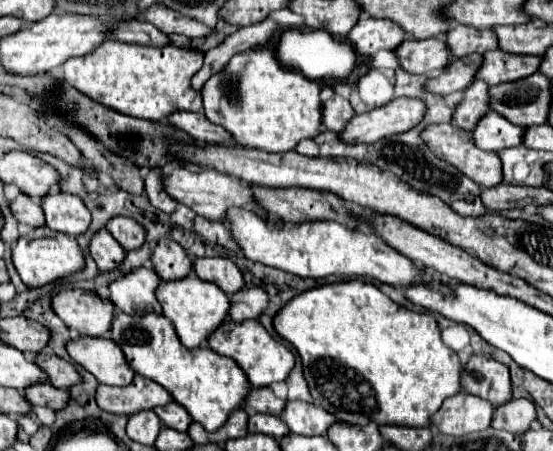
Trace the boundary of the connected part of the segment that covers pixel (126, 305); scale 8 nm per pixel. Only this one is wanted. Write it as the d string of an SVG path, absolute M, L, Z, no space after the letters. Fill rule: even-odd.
M143 265L111 281L109 299L117 309L129 315L135 315L135 313L157 313L159 315L161 305L157 303L157 297L155 297L157 283L161 283L161 279L153 271L153 267Z

